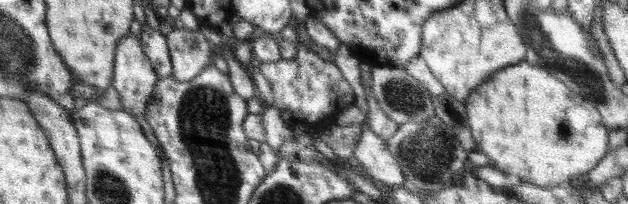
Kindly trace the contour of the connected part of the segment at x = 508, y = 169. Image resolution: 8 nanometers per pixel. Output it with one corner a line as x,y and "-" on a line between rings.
526,60
496,71
480,83
464,103
473,146
489,157
492,168
514,180
540,187
567,185
578,175
590,173
609,150
609,130
596,107
573,93
552,70

